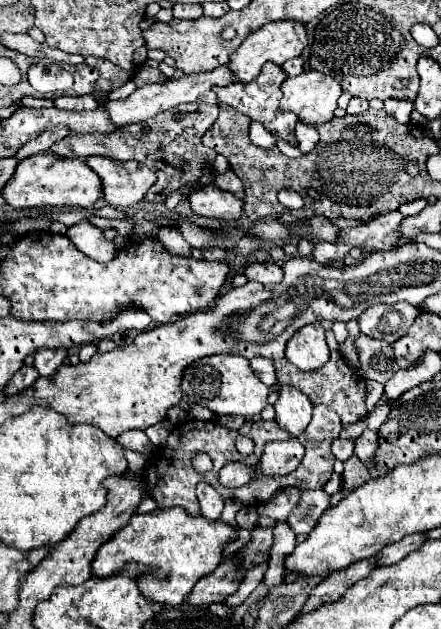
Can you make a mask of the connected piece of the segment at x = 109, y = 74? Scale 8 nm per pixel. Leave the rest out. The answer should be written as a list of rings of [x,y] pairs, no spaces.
[[[88,56],[86,58],[86,64],[94,66],[98,72],[100,72],[100,78],[96,80],[96,88],[102,90],[102,92],[112,92],[114,88],[122,86],[124,82],[128,82],[134,72],[126,72],[122,70],[120,66],[104,60],[104,58],[96,58],[96,56]]]

